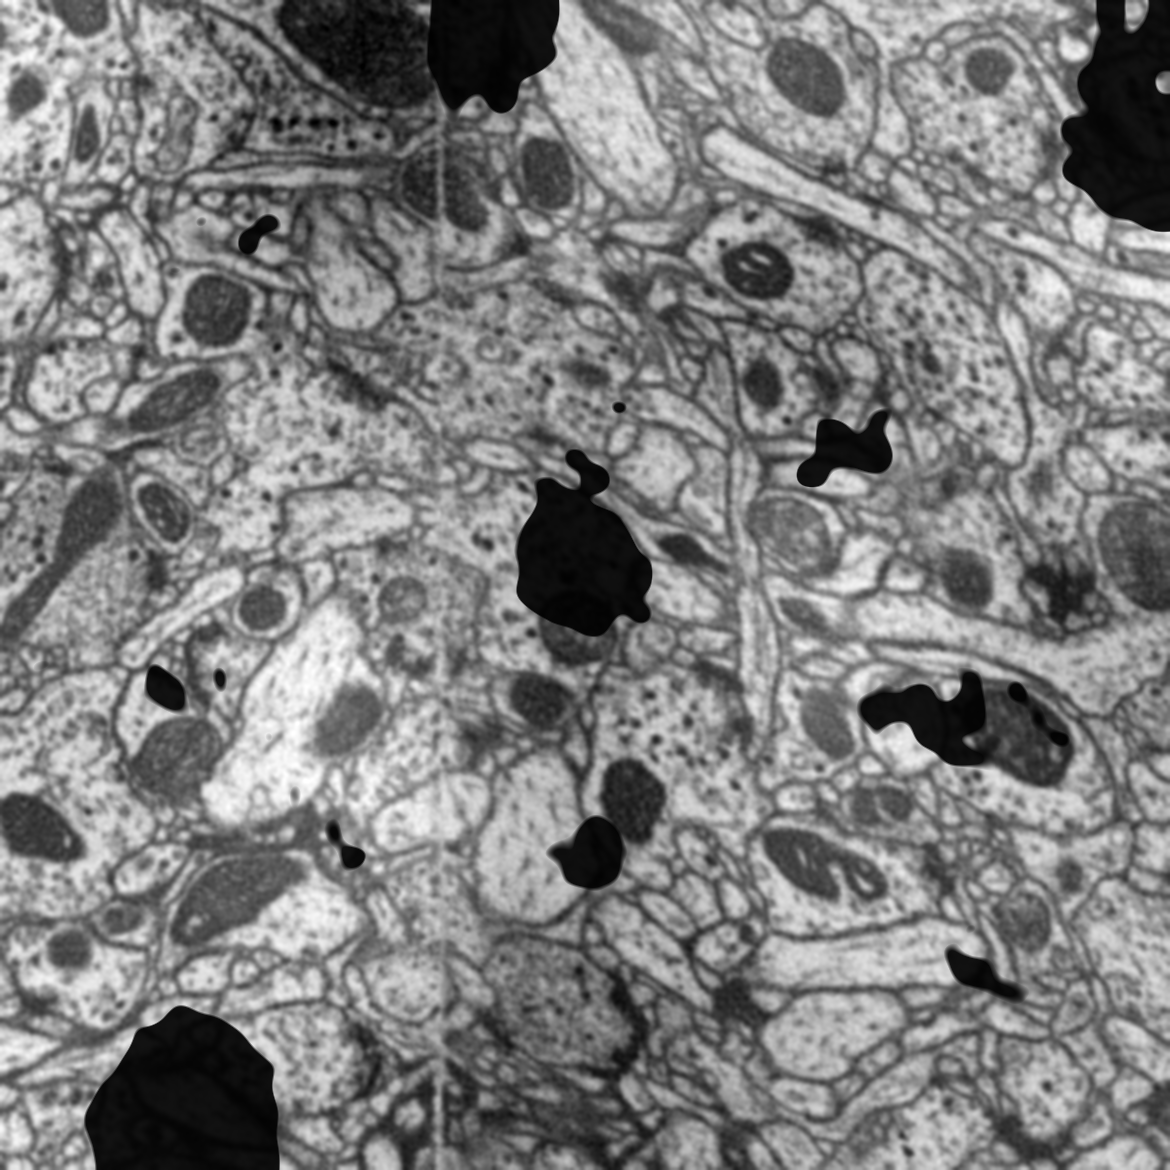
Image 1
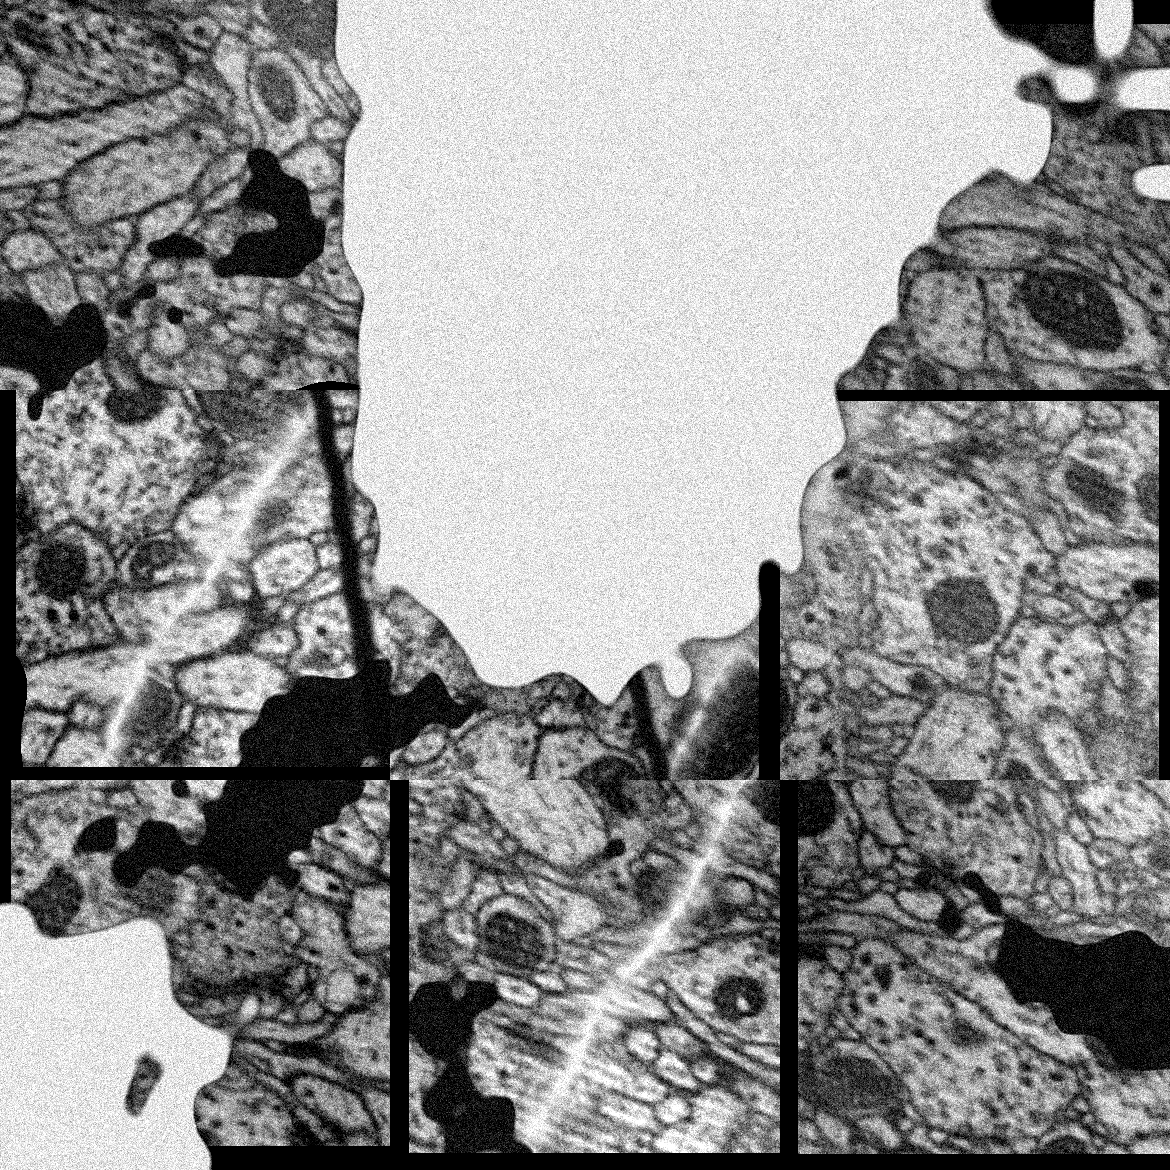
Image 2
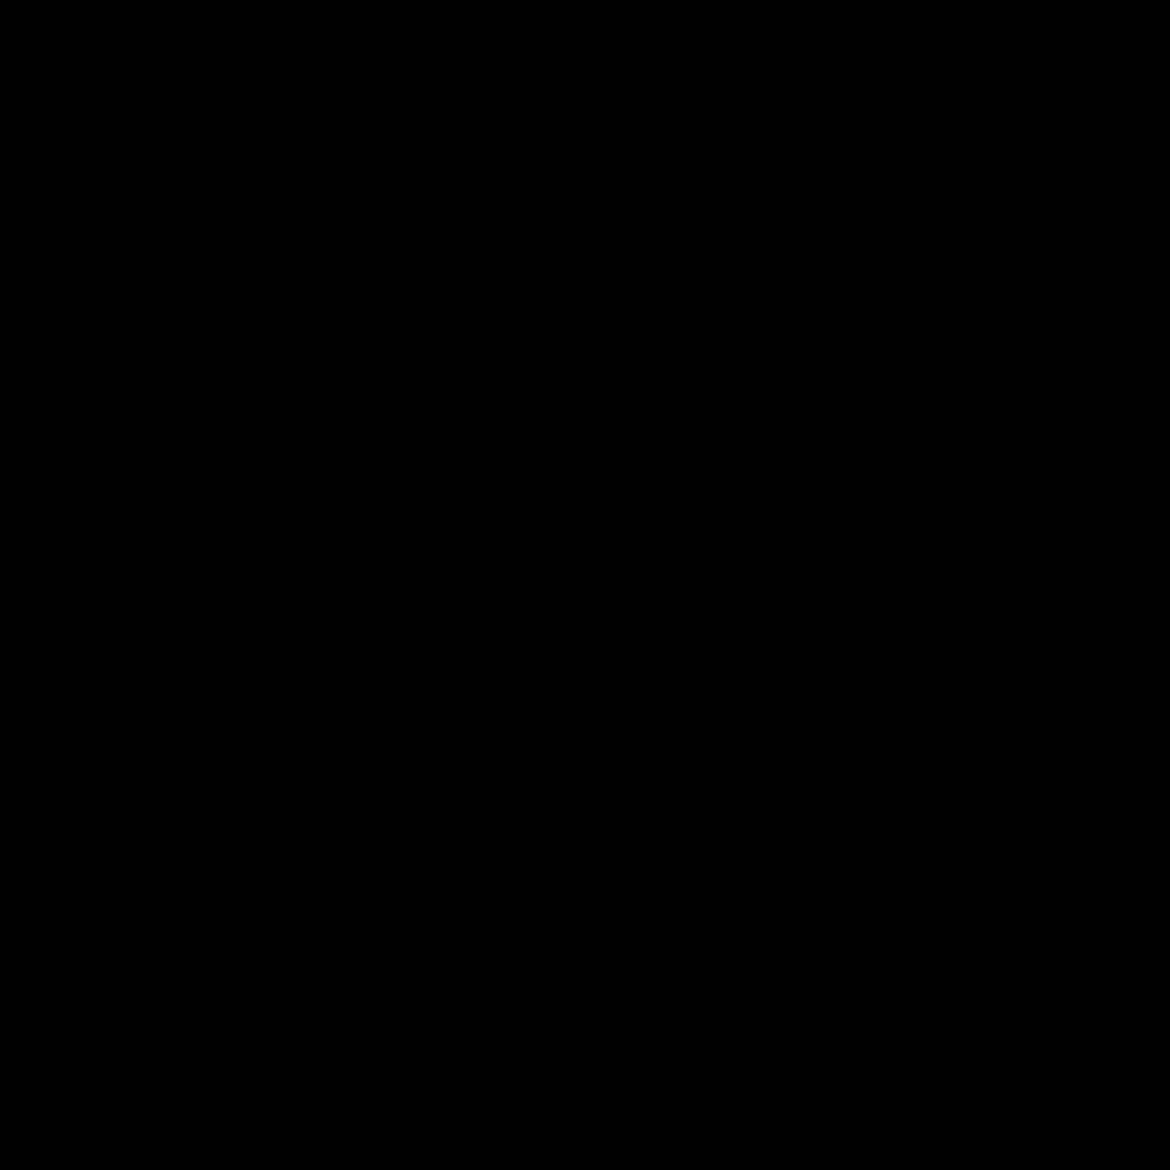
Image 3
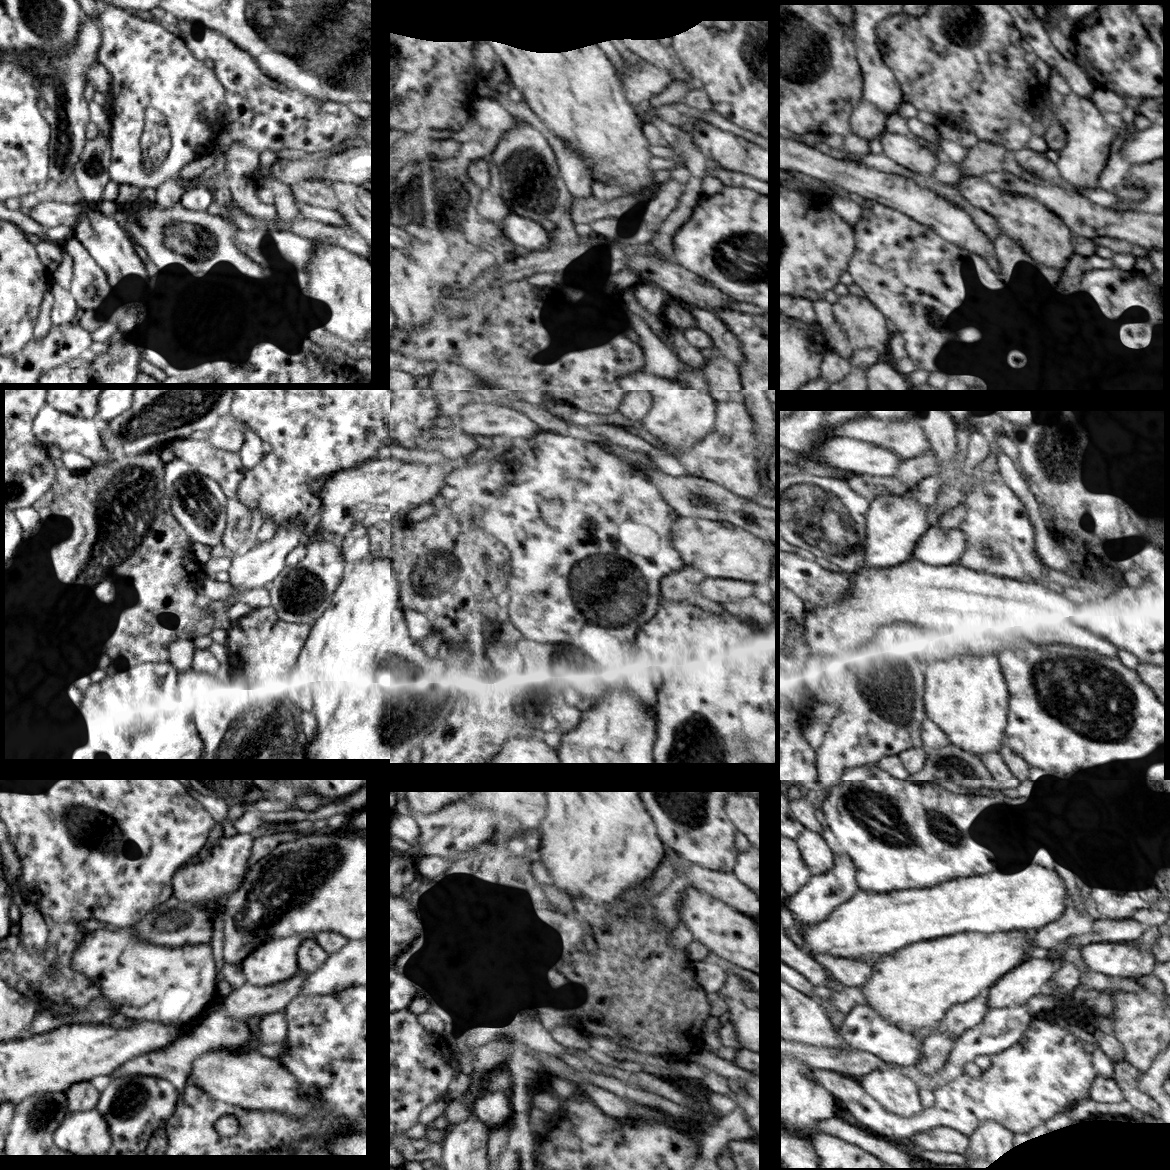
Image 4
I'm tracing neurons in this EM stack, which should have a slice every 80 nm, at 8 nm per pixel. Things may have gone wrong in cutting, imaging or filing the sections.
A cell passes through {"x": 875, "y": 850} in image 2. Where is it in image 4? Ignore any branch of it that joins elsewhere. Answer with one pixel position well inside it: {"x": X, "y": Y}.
{"x": 869, "y": 122}

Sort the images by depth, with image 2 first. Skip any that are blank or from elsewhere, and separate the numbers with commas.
2, 4, 1

